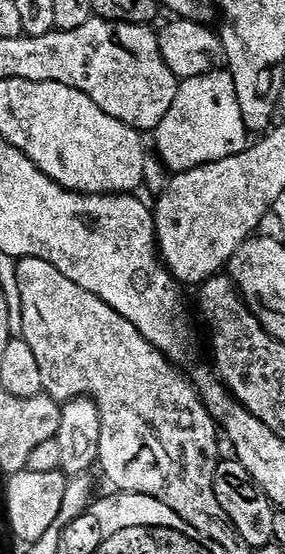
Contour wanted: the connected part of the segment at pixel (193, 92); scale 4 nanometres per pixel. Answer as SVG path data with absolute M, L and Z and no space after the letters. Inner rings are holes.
M220 68L212 74L182 79L177 100L153 131L153 138L159 161L172 175L243 153L249 145L249 131L241 116L241 104L237 104L231 73Z

